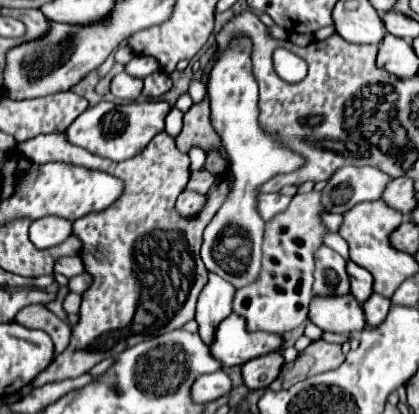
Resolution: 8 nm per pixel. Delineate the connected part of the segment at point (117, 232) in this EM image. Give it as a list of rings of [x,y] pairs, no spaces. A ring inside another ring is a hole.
[[[166,131],[158,133],[140,155],[120,163],[70,145],[64,133],[34,137],[20,143],[18,151],[38,165],[62,161],[112,173],[124,181],[124,193],[114,205],[102,213],[90,213],[74,221],[74,235],[84,243],[80,257],[84,259],[86,271],[94,277],[94,283],[82,295],[80,321],[72,327],[70,345],[32,381],[32,387],[80,377],[100,361],[112,357],[112,349],[118,355],[122,349],[128,349],[128,341],[130,345],[138,345],[194,319],[198,295],[208,281],[208,271],[198,249],[202,247],[202,233],[210,217],[226,201],[228,185],[224,179],[218,179],[208,191],[208,203],[202,215],[184,219],[174,205],[186,187],[190,159],[176,149],[174,137]]]

